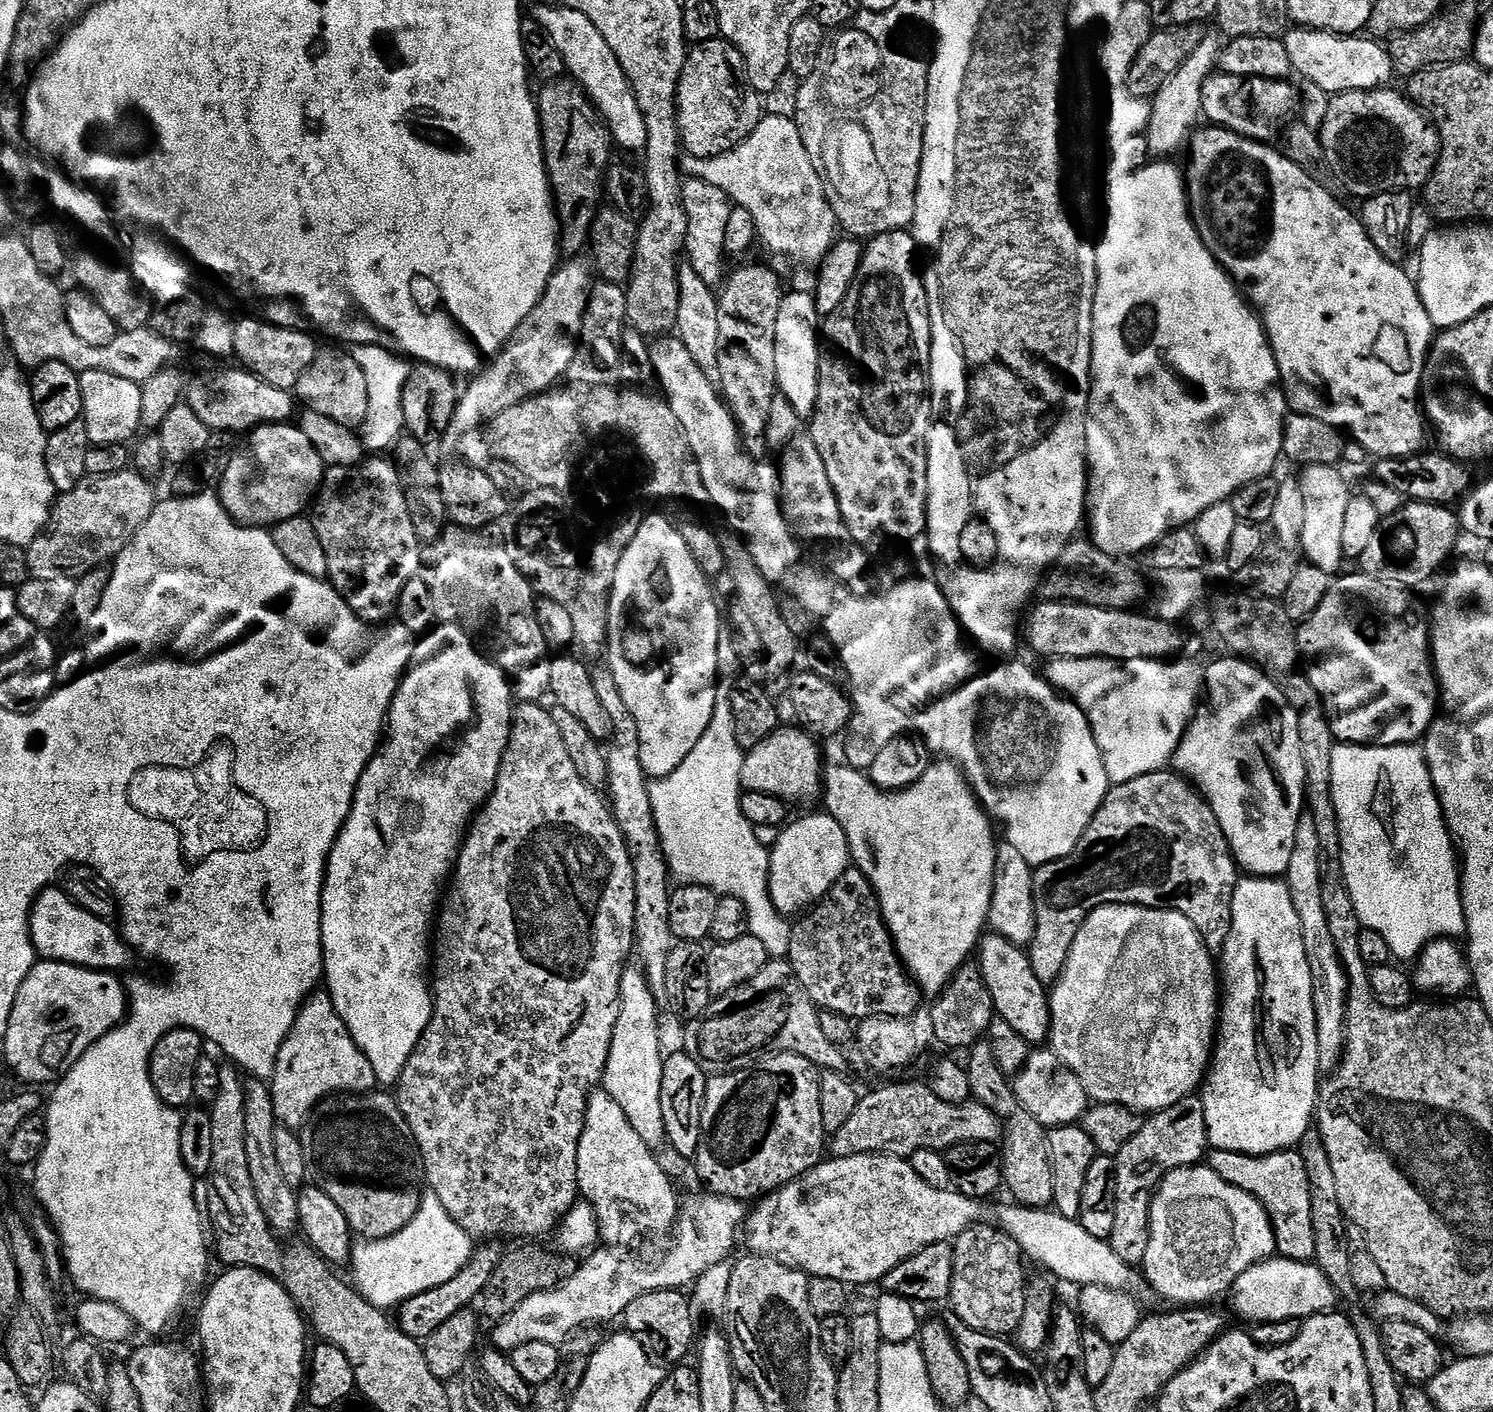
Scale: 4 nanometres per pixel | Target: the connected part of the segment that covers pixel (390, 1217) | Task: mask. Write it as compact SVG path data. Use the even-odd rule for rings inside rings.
M387 1091L328 1096L299 1129L311 1183L334 1198L342 1214L346 1214L346 1222L350 1222L353 1233L364 1240L390 1238L405 1228L418 1212L422 1189L426 1184L424 1159L420 1157L414 1134L396 1104L395 1095L388 1093L387 1096L384 1092Z

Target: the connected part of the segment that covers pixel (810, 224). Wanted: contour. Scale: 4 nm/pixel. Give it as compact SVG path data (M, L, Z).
M765 115L759 126L729 152L710 158L681 155L680 170L685 177L710 182L710 186L718 186L718 190L725 192L735 207L748 210L754 218L760 244L764 243L770 251L777 252L780 256L789 256L792 260L801 260L804 264L816 266L836 243L838 225L834 210L826 198L824 180L820 172L814 170L814 162L810 162L810 154L804 145L800 125L791 115L789 116Z

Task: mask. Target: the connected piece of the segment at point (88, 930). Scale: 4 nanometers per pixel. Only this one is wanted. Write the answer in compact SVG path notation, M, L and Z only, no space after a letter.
M59 887L46 888L40 893L40 897L34 902L32 913L28 916L28 925L32 945L36 947L36 955L40 960L53 960L113 974L123 973L123 968L132 960L133 953L123 935L117 929L115 932L109 921L78 906Z

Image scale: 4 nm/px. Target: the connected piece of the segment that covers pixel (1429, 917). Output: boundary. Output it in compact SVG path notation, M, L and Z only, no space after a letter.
M1419 743L1395 744L1385 748L1370 744L1340 744L1332 763L1332 801L1334 802L1334 810L1340 813L1338 826L1341 836L1342 870L1346 874L1348 893L1354 902L1354 910L1363 927L1378 930L1378 934L1382 934L1382 938L1386 938L1386 942L1390 942L1390 950L1397 961L1415 961L1421 950L1432 940L1463 937L1468 931L1468 923L1464 913L1464 899L1460 893L1462 864L1458 859L1458 848L1454 843L1452 832L1448 828L1448 821L1444 818L1444 811L1424 757L1423 747Z

